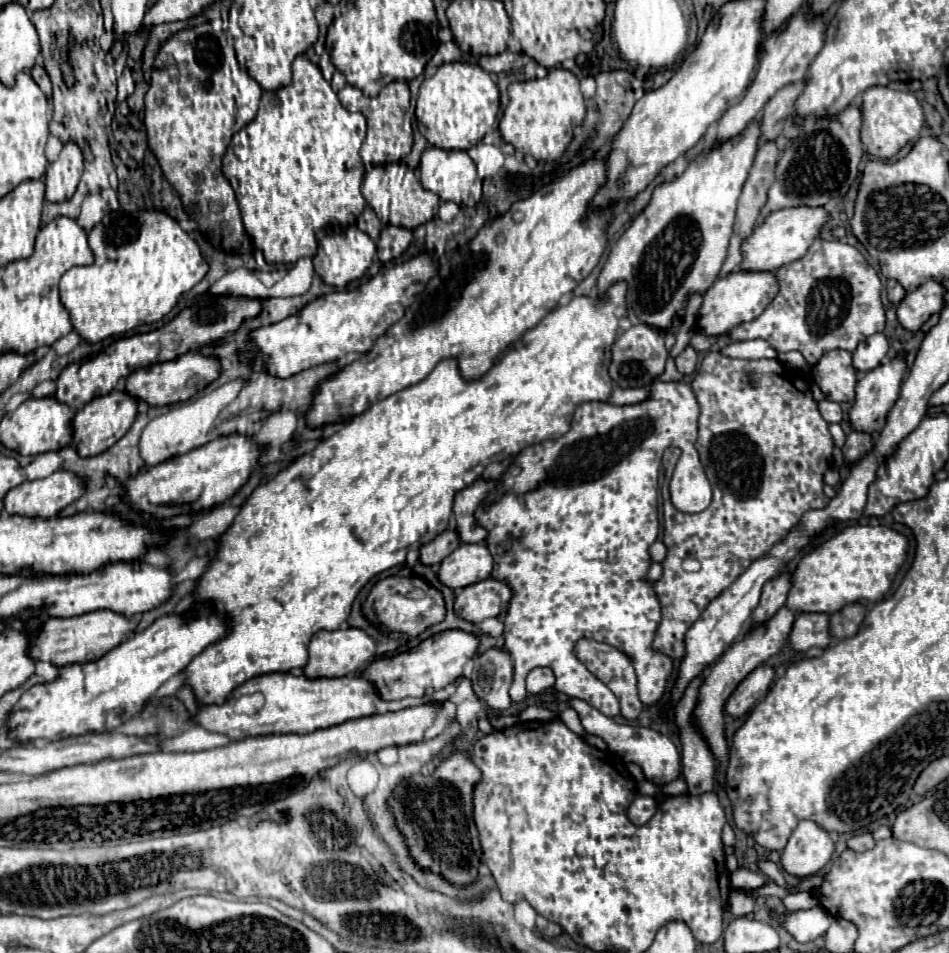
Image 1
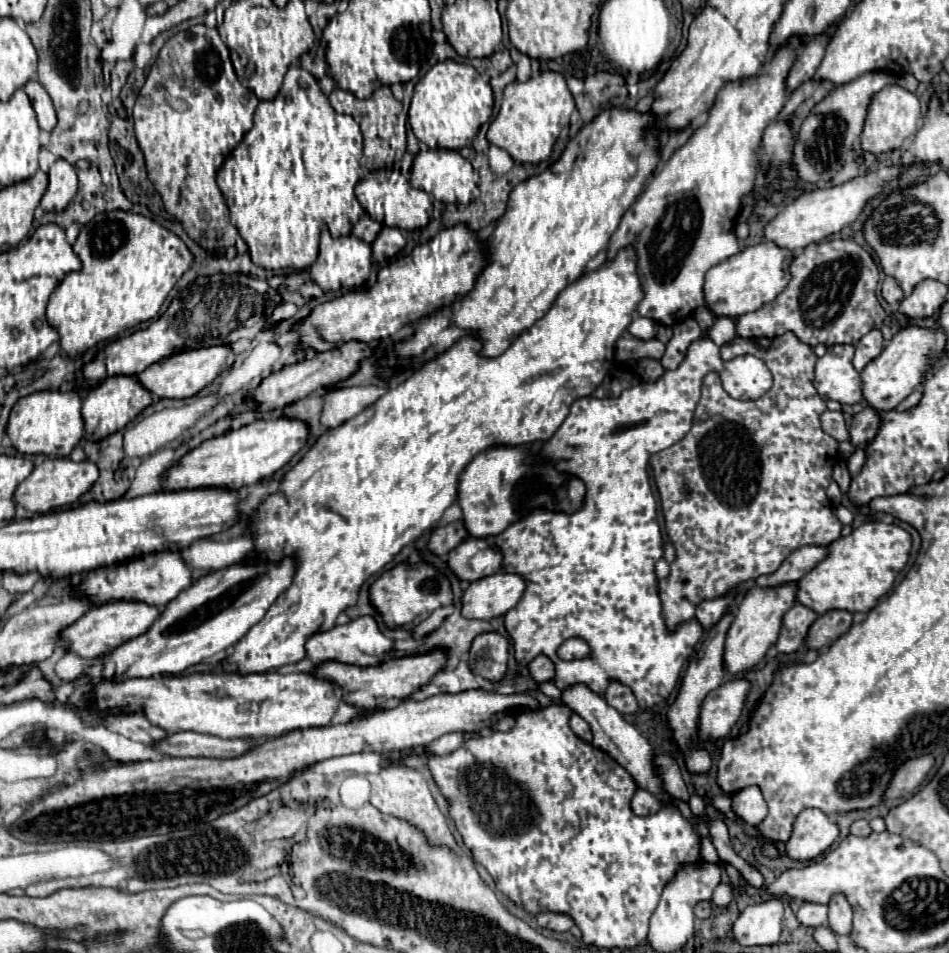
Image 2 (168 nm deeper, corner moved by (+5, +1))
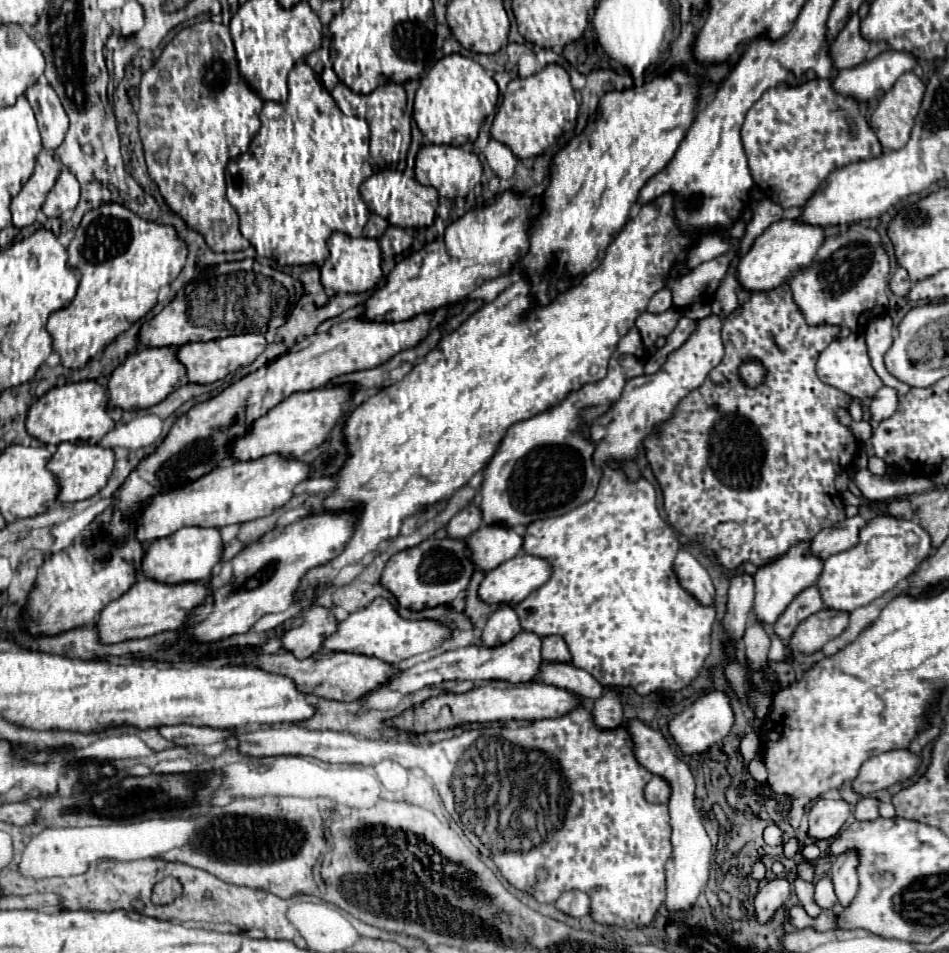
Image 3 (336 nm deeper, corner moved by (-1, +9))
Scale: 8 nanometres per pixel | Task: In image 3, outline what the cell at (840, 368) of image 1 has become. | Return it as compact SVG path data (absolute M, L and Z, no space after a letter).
M851 333L845 339L835 339L827 345L827 349L819 355L817 361L817 375L823 383L851 395L853 399L871 399L881 387L883 381L877 377L877 373L871 367L869 355L867 355L867 345L865 345L865 337L861 333Z

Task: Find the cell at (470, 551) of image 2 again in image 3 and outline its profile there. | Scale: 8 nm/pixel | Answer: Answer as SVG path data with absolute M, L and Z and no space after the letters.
M483 525L467 539L467 547L473 563L491 571L521 551L523 537L507 525Z

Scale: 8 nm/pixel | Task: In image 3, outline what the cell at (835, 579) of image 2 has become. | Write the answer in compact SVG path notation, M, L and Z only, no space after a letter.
M879 515L861 529L859 543L853 549L825 559L823 573L817 581L821 599L835 611L851 613L857 607L865 607L883 593L891 591L903 577L911 575L915 567L931 555L931 549L931 537L917 521Z

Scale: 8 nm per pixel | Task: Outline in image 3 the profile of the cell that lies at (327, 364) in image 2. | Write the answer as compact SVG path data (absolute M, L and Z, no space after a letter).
M421 313L401 323L379 323L363 317L337 321L327 333L305 337L303 341L295 343L291 351L277 357L269 365L263 365L243 379L231 383L219 395L193 405L173 423L159 447L141 459L121 489L117 489L113 495L113 503L101 515L97 515L67 549L53 553L43 563L37 575L37 587L25 607L31 613L29 631L57 635L79 625L93 625L101 609L113 599L121 597L141 573L145 551L135 535L135 519L149 499L159 493L185 487L213 471L223 459L233 455L233 441L247 435L255 419L263 417L291 393L311 391L327 385L333 377L387 363L399 351L415 347L419 341L423 341L429 335L429 323L431 313Z

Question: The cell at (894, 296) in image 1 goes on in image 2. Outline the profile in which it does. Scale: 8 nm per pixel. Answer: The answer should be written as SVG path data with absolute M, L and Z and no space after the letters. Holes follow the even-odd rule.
M885 277L885 281L883 282L881 289L882 297L885 297L885 301L887 303L891 303L891 305L895 305L895 303L899 303L905 295L897 283L897 281L892 277ZM889 285L889 287L887 287Z

